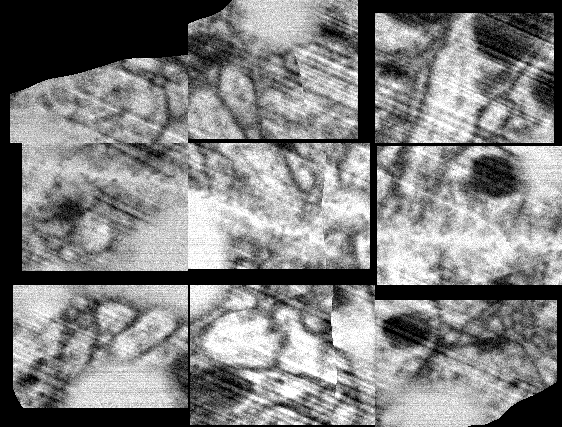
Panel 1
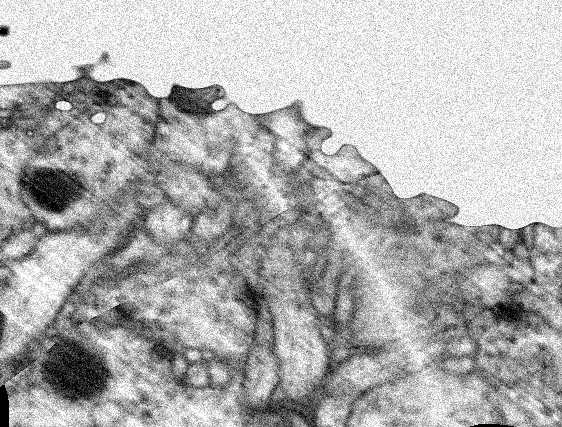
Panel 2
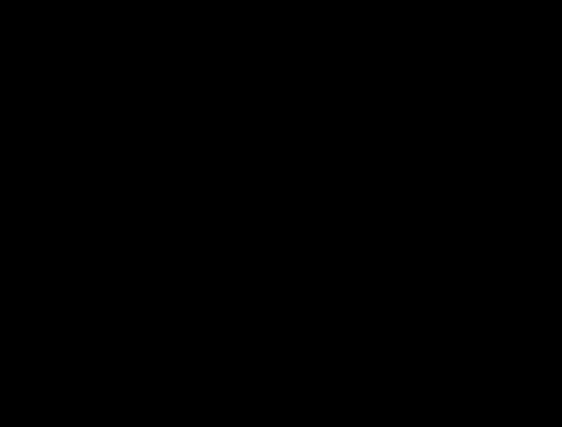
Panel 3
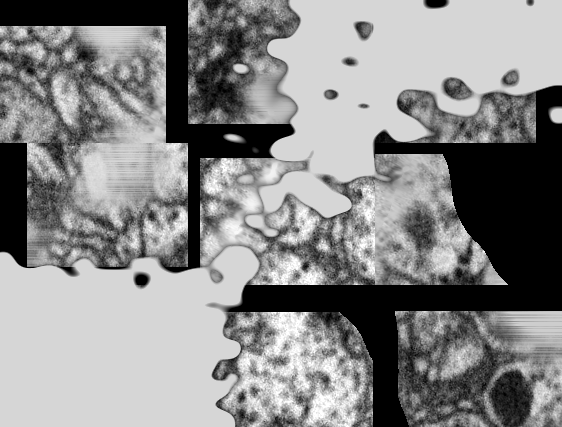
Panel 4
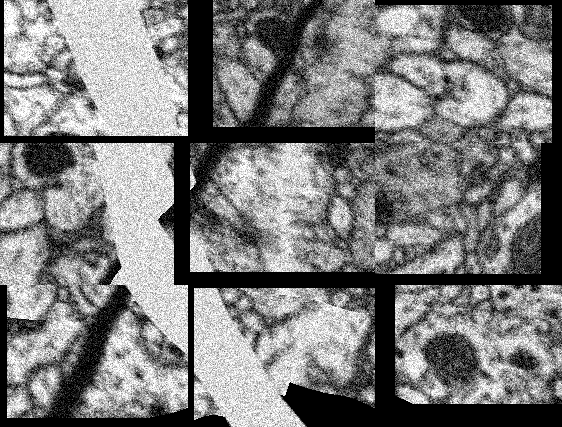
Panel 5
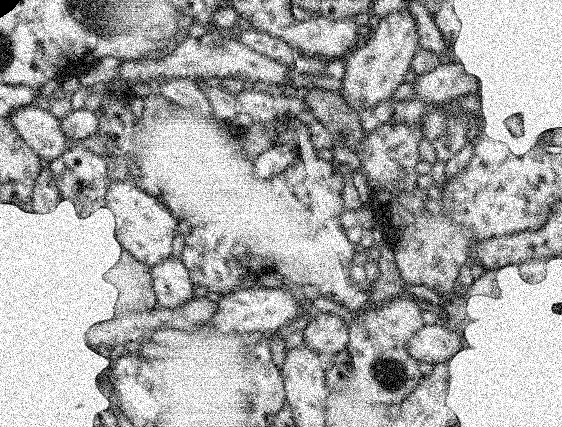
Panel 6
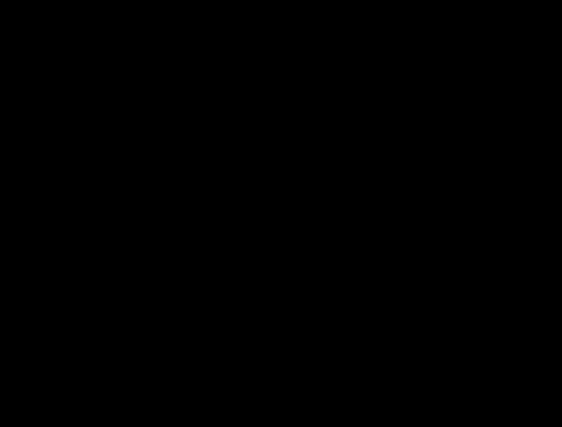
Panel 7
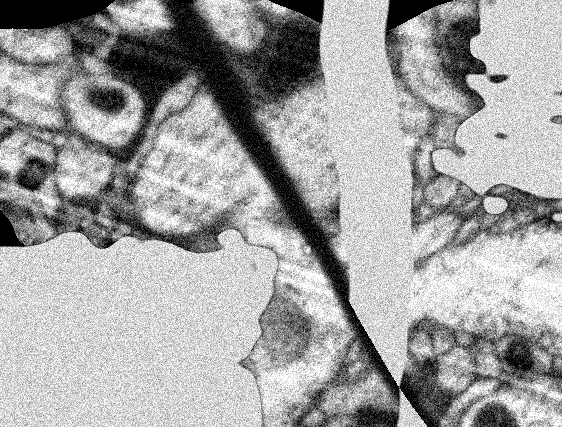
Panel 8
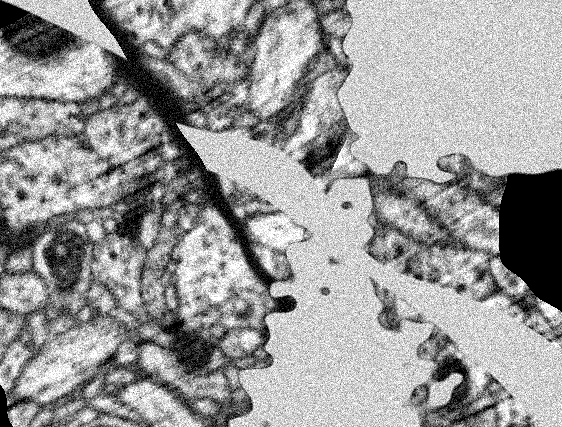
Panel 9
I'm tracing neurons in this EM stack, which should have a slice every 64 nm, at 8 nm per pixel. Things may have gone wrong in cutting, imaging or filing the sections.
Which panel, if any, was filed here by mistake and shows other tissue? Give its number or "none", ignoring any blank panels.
8

